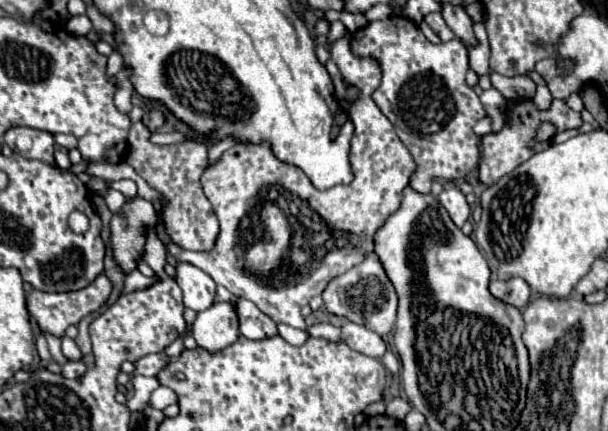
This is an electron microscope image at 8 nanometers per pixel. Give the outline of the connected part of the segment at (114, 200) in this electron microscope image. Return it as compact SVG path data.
M107 189L107 197L105 197L105 203L107 203L107 207L109 207L113 213L119 213L119 211L121 211L121 205L125 203L125 199L123 199L123 197L119 197L119 191Z

